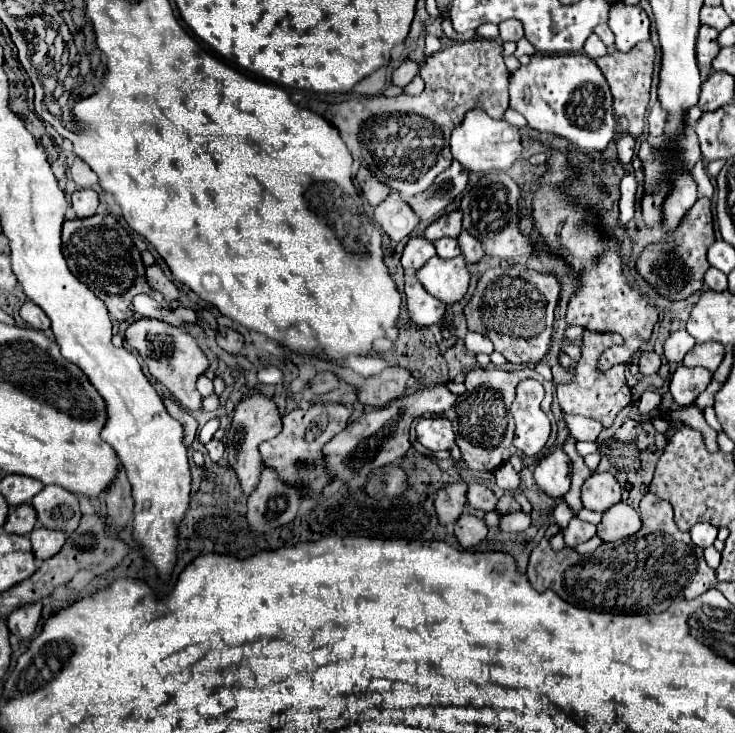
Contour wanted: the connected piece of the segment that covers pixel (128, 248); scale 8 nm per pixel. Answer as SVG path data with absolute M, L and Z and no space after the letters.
M97 213L87 219L73 219L63 223L63 257L71 273L83 281L109 309L109 315L117 321L131 317L129 305L137 293L153 293L145 279L145 265L139 249L131 241L129 233L109 213Z

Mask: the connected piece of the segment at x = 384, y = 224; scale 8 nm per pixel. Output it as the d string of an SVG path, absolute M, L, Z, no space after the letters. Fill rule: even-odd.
M391 193L381 205L377 205L373 217L395 243L407 239L419 223L419 217L411 213L411 207L397 193Z

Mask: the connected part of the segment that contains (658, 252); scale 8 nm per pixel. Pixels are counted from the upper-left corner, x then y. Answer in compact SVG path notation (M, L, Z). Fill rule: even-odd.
M707 197L697 199L697 203L689 209L685 215L683 223L679 229L673 233L671 241L661 241L657 245L649 245L639 261L637 261L637 271L641 273L643 279L647 279L659 295L677 301L677 299L687 299L691 293L701 291L703 287L703 275L709 269L707 263L707 249L711 243L715 243L713 235L713 217L711 217L711 203ZM675 283L675 285L671 285Z

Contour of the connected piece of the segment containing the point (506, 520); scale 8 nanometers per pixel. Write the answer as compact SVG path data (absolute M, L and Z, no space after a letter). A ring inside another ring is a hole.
M523 511L501 515L501 529L513 529L515 533L523 533L531 527L531 517Z

